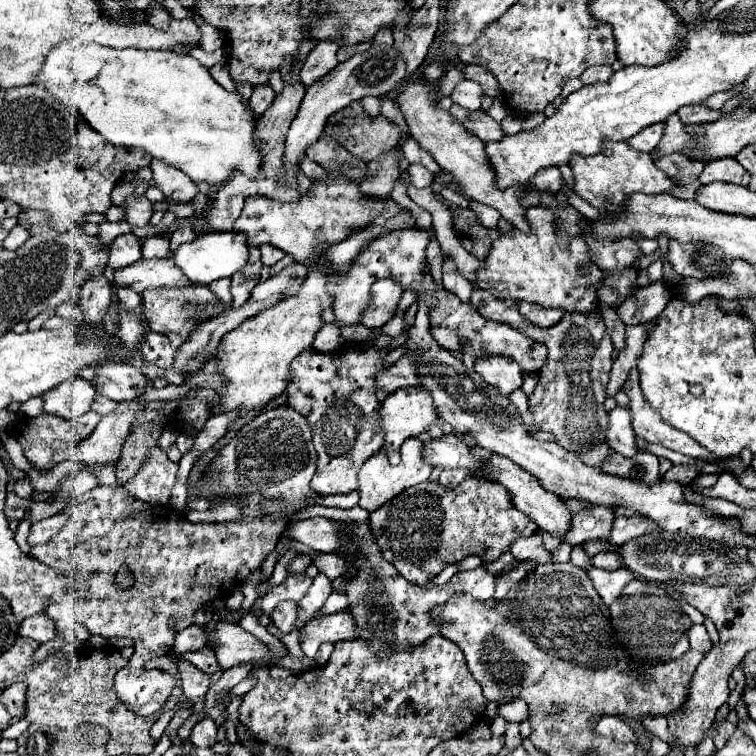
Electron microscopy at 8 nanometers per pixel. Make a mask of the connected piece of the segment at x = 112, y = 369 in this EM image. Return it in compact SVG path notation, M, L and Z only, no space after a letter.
M106 363L96 371L96 389L114 401L136 399L144 387L146 377L130 363Z

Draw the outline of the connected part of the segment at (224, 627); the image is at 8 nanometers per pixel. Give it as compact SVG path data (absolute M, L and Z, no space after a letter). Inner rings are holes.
M216 621L214 629L206 633L208 645L216 647L216 657L222 669L230 669L238 663L246 663L262 657L276 657L264 643L260 643L252 633L244 631L238 623Z

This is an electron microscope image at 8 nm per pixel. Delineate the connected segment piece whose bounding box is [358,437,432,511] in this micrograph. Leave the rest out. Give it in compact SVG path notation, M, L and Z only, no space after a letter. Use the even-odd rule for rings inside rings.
M412 437L412 439L406 439L402 443L402 461L400 465L392 467L386 459L386 453L380 451L376 455L372 455L370 461L366 461L358 473L358 493L360 493L360 507L368 509L368 511L376 511L378 507L382 507L386 501L394 499L396 495L400 495L402 491L406 491L408 487L414 487L422 481L428 481L430 477L430 465L422 463L422 441Z

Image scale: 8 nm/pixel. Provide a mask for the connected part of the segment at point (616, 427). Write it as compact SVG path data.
M616 405L610 413L610 429L608 429L608 445L612 451L632 457L636 455L636 435L630 423L630 411L626 407Z

